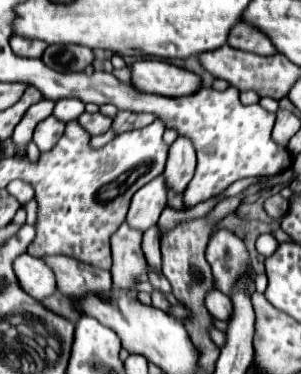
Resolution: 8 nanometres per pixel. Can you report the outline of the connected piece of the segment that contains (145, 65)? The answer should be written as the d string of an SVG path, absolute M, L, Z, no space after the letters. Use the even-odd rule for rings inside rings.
M140 59L130 67L130 71L130 85L140 93L182 97L194 93L200 85L200 77L194 73L160 59Z

